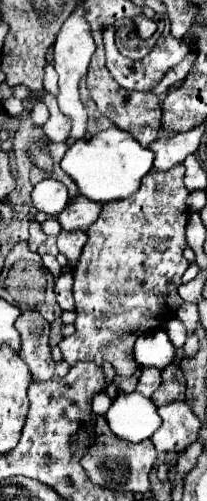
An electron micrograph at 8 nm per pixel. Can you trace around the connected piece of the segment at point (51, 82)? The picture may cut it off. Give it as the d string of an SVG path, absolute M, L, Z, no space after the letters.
M51 61L45 63L45 89L51 91L53 95L57 95L57 71Z

